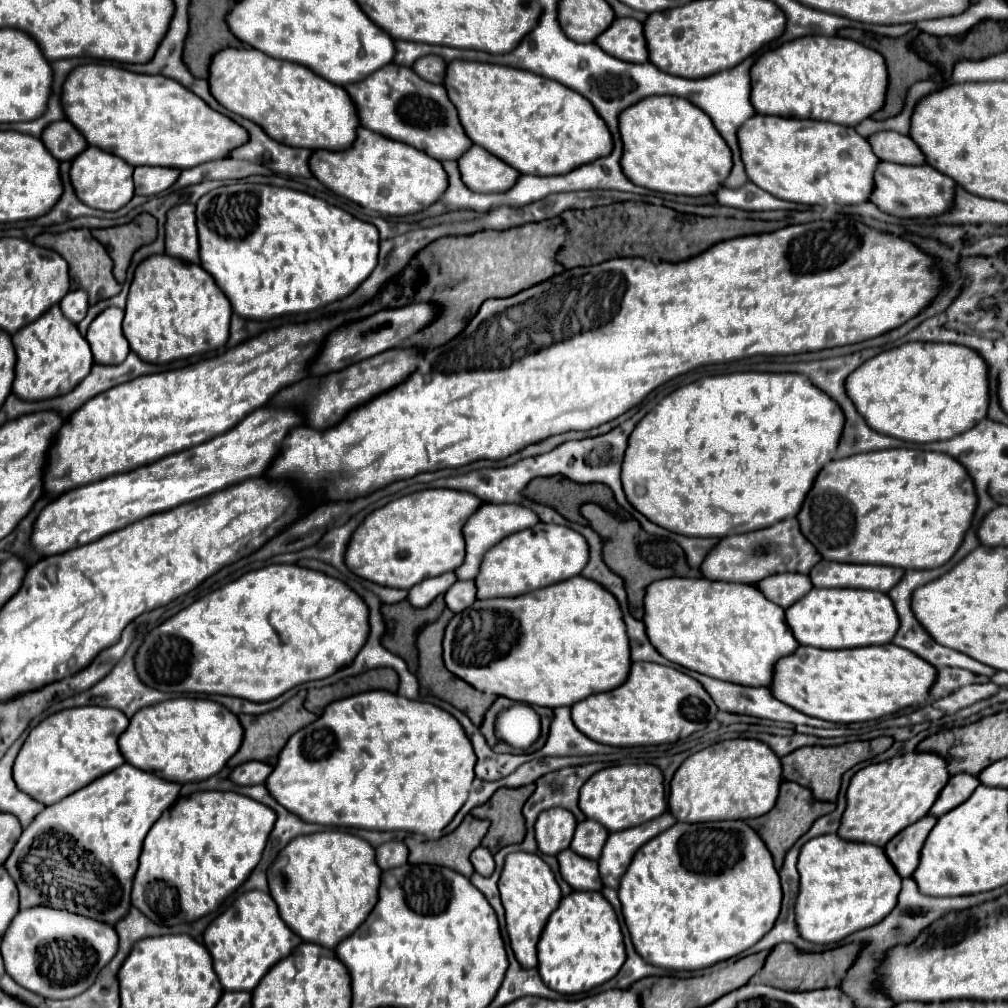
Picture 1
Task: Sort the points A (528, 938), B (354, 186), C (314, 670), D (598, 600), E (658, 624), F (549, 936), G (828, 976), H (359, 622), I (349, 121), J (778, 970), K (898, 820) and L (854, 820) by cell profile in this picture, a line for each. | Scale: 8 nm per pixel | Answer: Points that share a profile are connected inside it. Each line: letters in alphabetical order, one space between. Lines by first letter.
A
B
C H
D
E
F
G J
I
K L

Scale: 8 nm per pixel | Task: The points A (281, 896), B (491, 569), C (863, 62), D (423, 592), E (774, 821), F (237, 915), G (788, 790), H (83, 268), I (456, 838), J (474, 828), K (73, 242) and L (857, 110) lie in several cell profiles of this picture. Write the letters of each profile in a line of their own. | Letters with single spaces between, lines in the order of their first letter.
A
B
C L
D
E G
F
H K
I J

